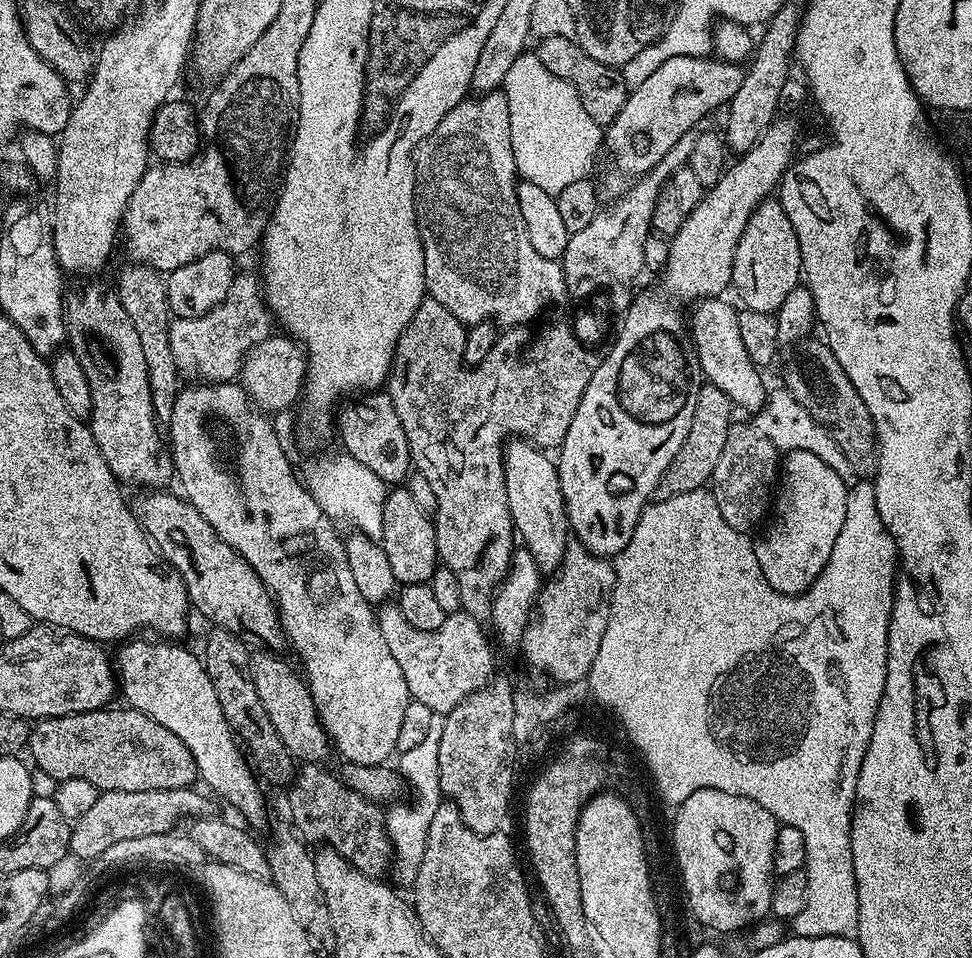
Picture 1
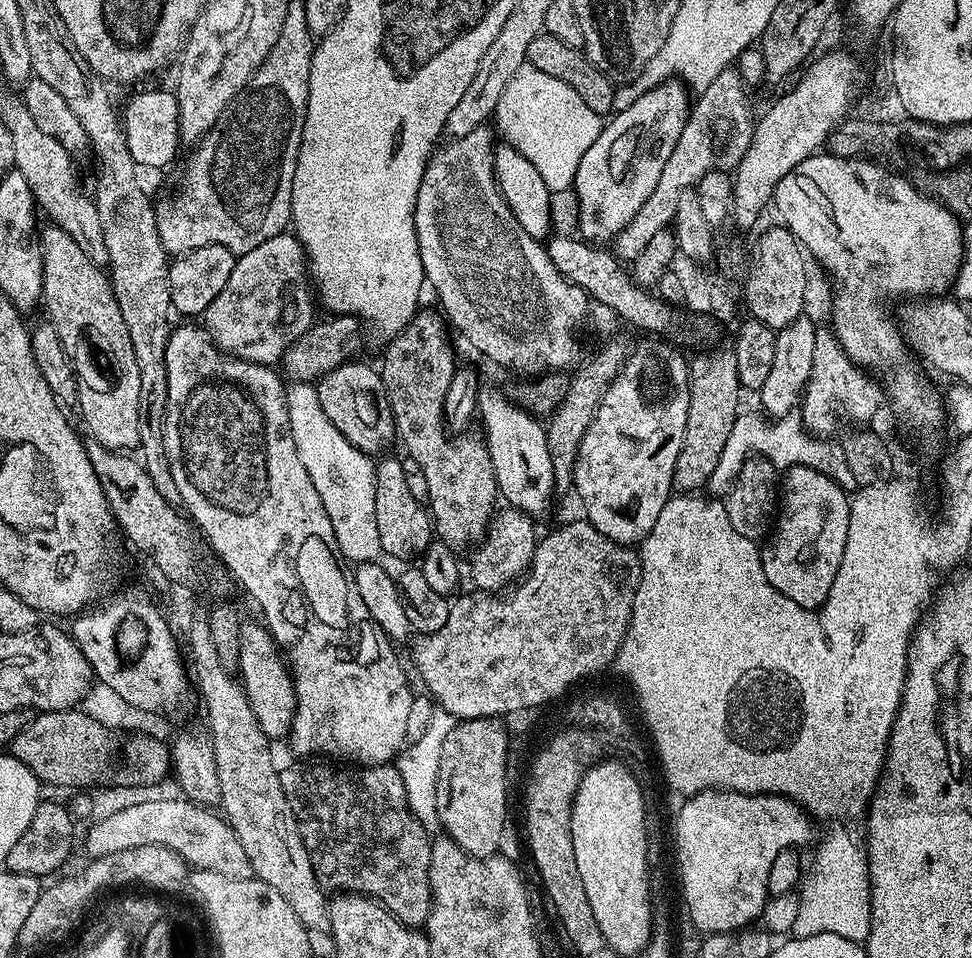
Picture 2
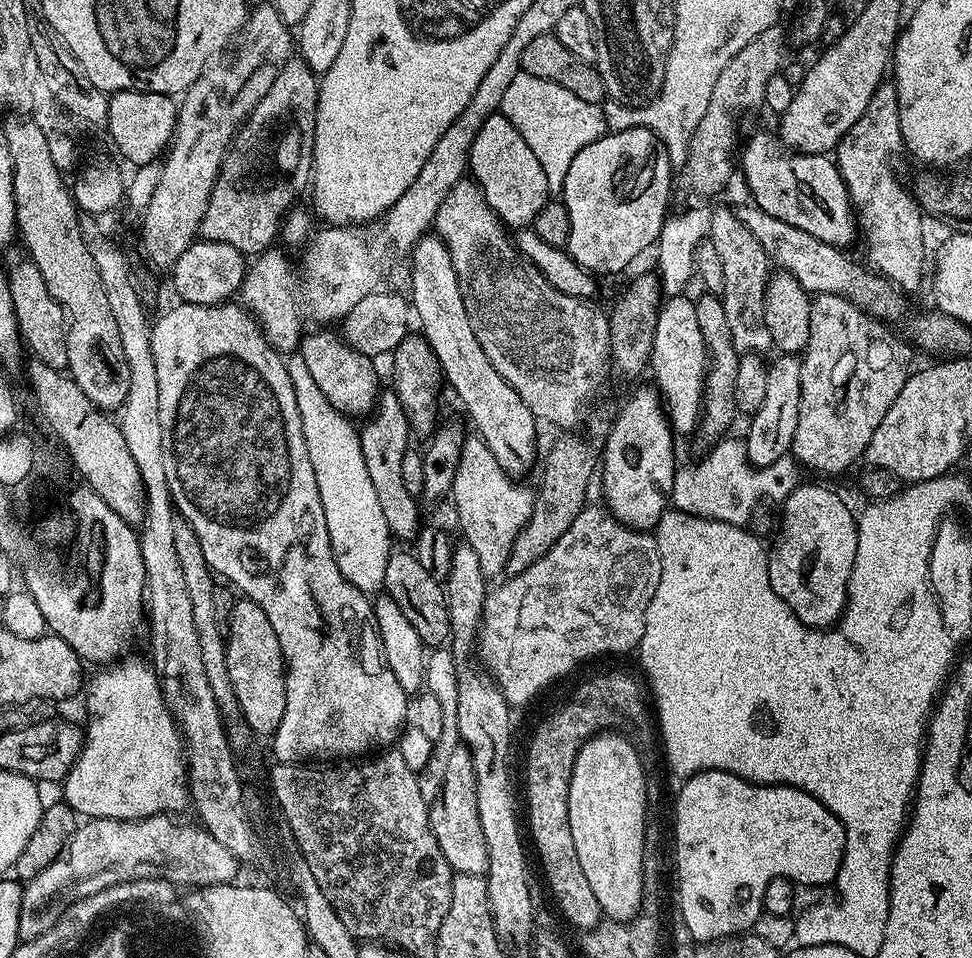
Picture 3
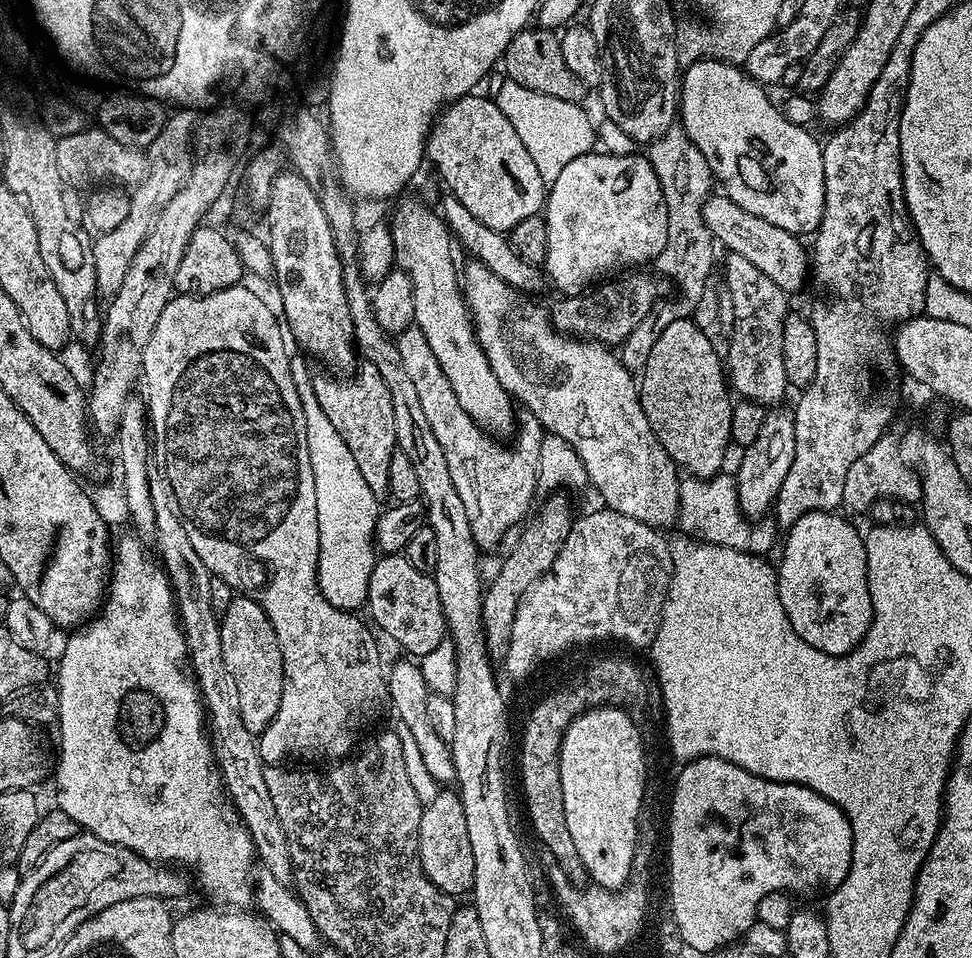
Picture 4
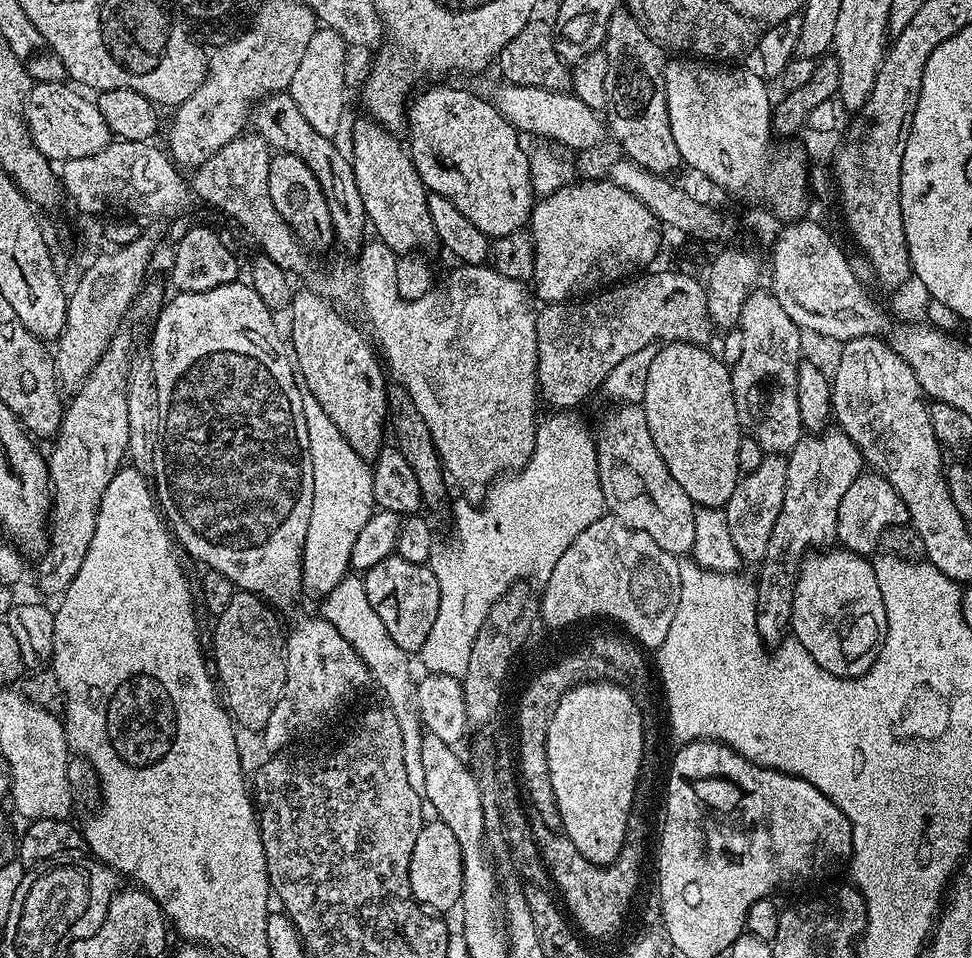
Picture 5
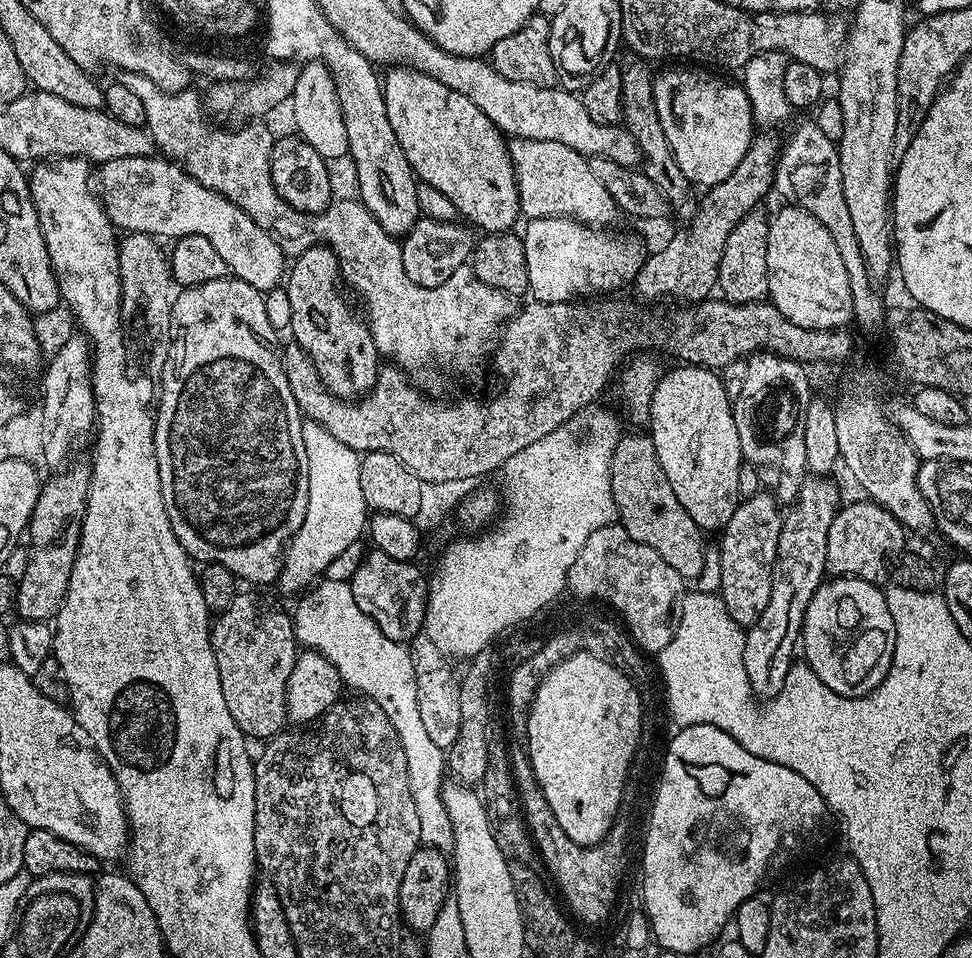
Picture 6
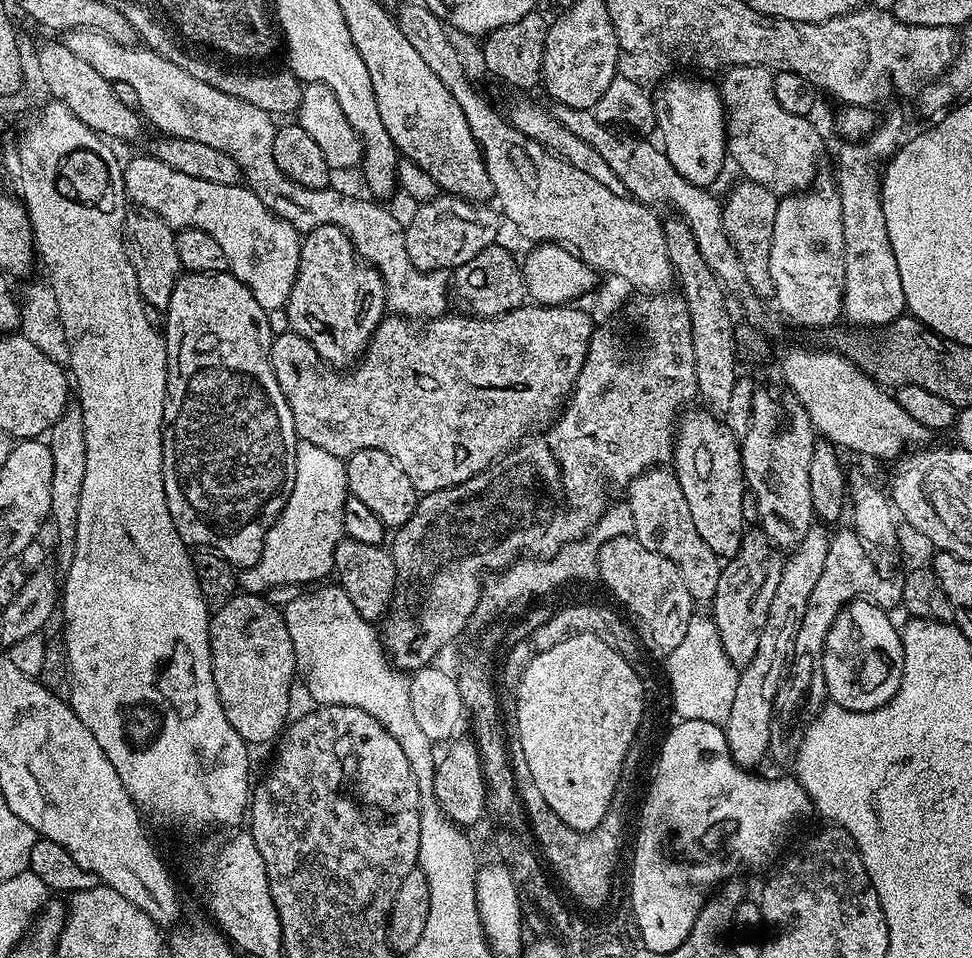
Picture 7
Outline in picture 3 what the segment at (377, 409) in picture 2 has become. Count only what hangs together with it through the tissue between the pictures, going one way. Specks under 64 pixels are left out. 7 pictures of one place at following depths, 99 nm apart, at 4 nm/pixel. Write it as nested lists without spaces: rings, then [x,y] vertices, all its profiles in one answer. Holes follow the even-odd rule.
[[[312,330],[300,341],[298,355],[306,362],[314,382],[326,394],[330,406],[349,418],[364,418],[375,409],[378,403],[378,389],[380,380],[376,377],[373,357],[363,356],[354,350],[339,335],[332,330]]]

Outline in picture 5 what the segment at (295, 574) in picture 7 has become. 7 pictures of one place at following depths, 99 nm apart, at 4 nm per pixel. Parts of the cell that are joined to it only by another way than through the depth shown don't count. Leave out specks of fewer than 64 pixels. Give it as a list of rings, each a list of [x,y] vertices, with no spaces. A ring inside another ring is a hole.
[[[307,390],[301,391],[302,414],[306,418],[306,430],[310,438],[310,462],[314,466],[314,502],[310,510],[310,526],[306,530],[306,542],[304,543],[304,561],[302,562],[302,592],[306,597],[317,596],[323,598],[342,582],[344,576],[349,575],[350,552],[354,550],[354,541],[362,531],[362,526],[373,519],[376,503],[374,502],[374,486],[372,485],[372,470],[369,461],[363,460],[358,454],[354,454],[354,446],[342,438],[342,430],[330,422],[326,410],[318,406],[318,398]]]

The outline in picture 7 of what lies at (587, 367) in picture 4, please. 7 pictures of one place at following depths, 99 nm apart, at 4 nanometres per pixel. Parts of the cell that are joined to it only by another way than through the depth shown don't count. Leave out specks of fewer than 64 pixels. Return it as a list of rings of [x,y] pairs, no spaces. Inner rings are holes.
[[[664,466],[649,468],[627,485],[626,492],[626,507],[634,518],[632,531],[636,540],[642,542],[646,550],[654,550],[654,554],[662,554],[662,558],[678,566],[682,582],[686,582],[686,590],[690,590],[693,601],[711,602],[718,590],[722,560],[713,554],[706,542],[702,542],[698,530],[694,530],[694,518],[690,506],[686,506],[686,497],[682,494],[682,486],[678,486],[675,471]]]

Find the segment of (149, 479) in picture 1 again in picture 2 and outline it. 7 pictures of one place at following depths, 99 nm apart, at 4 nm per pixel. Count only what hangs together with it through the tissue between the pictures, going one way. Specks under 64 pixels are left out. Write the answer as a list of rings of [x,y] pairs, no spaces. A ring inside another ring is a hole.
[[[49,226],[42,232],[44,245],[44,294],[43,311],[48,311],[47,323],[58,330],[58,338],[62,338],[62,346],[76,371],[76,399],[80,416],[88,427],[91,439],[110,448],[114,452],[139,449],[140,447],[140,395],[142,382],[138,379],[138,361],[134,359],[134,345],[130,343],[130,330],[126,330],[126,322],[122,318],[122,310],[116,301],[109,273],[101,265],[94,263],[62,230],[57,226]]]

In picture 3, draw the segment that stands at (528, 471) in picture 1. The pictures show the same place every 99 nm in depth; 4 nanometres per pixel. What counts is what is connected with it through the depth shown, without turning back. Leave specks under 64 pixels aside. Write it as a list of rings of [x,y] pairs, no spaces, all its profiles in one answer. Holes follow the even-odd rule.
[[[425,234],[416,241],[410,253],[410,261],[412,260],[412,296],[410,295],[410,308],[414,313],[414,320],[420,323],[419,331],[424,337],[424,341],[430,346],[430,350],[434,350],[434,354],[438,358],[440,363],[440,371],[443,379],[450,387],[456,391],[456,396],[460,399],[460,404],[464,407],[466,415],[472,419],[475,435],[479,436],[483,440],[485,446],[490,450],[490,454],[494,454],[494,459],[498,462],[498,466],[502,466],[502,470],[506,475],[513,478],[524,478],[528,471],[532,467],[537,467],[538,456],[536,460],[536,427],[538,427],[538,421],[534,413],[530,410],[530,406],[526,406],[526,402],[522,402],[522,398],[518,398],[518,394],[514,390],[514,386],[510,386],[510,382],[506,382],[506,378],[502,378],[502,374],[498,374],[498,370],[494,370],[494,366],[490,366],[490,358],[486,358],[486,350],[482,350],[482,346],[478,346],[478,338],[474,338],[474,326],[470,326],[470,318],[466,314],[466,306],[462,302],[462,294],[458,290],[458,280],[454,274],[454,268],[450,262],[450,254],[446,250],[446,246],[440,241],[440,237],[435,234]]]

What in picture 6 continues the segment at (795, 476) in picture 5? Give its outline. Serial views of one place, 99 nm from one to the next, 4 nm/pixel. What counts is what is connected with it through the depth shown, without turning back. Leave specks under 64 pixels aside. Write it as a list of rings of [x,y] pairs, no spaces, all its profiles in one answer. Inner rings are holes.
[[[812,476],[805,479],[804,485],[801,486],[800,492],[797,494],[794,503],[787,509],[784,516],[784,525],[782,530],[778,534],[778,554],[776,555],[776,561],[774,562],[774,570],[772,571],[772,589],[770,590],[770,602],[766,602],[766,610],[762,610],[762,614],[758,618],[756,624],[751,625],[747,629],[744,638],[744,661],[746,662],[746,678],[750,682],[752,687],[753,697],[759,698],[761,701],[767,702],[772,697],[778,695],[782,690],[782,686],[786,682],[786,674],[794,663],[794,657],[792,657],[792,651],[797,651],[798,641],[800,640],[800,630],[804,626],[804,615],[806,614],[806,606],[810,606],[810,598],[814,598],[814,594],[818,590],[818,586],[823,584],[826,579],[826,573],[828,572],[828,563],[826,562],[826,538],[830,538],[830,522],[834,522],[838,509],[841,507],[842,499],[840,500],[840,492],[836,489],[836,484],[832,481],[832,478],[825,478],[822,476]]]

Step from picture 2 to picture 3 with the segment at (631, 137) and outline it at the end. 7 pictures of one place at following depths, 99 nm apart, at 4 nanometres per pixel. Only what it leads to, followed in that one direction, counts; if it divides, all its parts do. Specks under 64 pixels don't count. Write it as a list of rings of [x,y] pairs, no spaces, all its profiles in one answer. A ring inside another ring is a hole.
[[[649,128],[608,132],[574,154],[562,199],[568,211],[566,251],[587,272],[620,272],[660,238],[668,208],[668,155]]]

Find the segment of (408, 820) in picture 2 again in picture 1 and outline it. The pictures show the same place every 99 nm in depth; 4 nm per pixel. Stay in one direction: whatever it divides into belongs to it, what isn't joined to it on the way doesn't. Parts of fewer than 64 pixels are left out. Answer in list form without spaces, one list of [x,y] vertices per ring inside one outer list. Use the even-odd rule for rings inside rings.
[[[304,764],[293,775],[288,792],[288,812],[292,815],[295,831],[305,841],[321,840],[321,845],[335,850],[346,862],[362,870],[367,876],[383,877],[394,860],[392,843],[384,825],[381,805],[361,792],[346,786],[339,775],[323,772],[320,764]]]

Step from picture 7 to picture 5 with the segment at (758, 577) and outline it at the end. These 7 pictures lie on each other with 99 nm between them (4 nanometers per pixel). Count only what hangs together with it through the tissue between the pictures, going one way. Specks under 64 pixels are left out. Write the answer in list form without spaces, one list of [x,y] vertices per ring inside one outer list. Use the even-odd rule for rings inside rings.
[[[765,455],[758,470],[741,475],[734,494],[730,494],[730,502],[723,509],[723,514],[730,526],[730,538],[734,538],[734,546],[741,561],[759,562],[764,559],[774,522],[778,522],[778,514],[782,511],[782,498],[786,495],[787,465],[788,461],[783,455]]]

